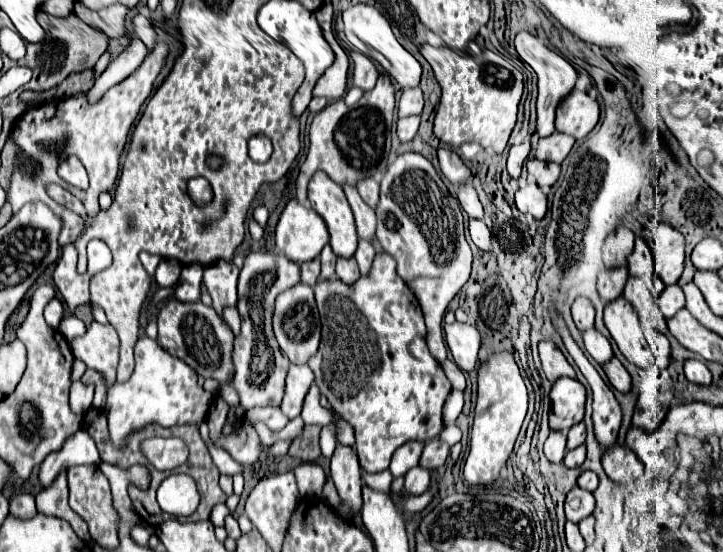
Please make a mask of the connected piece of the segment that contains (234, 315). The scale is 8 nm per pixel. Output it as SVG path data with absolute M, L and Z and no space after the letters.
M225 308L223 310L223 320L231 326L231 330L233 330L233 334L237 336L237 332L239 332L239 312L237 312L237 308Z

